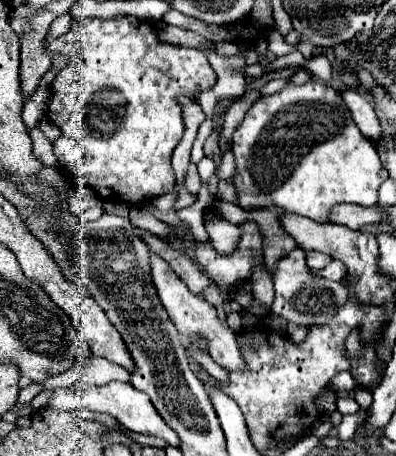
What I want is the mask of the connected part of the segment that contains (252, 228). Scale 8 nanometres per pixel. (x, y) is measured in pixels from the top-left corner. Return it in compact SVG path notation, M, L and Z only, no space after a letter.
M246 221L242 227L242 239L238 249L222 257L214 251L212 243L196 243L196 259L208 277L222 289L228 291L238 283L244 283L252 275L252 267L256 265L258 257L262 257L262 233L256 223Z

